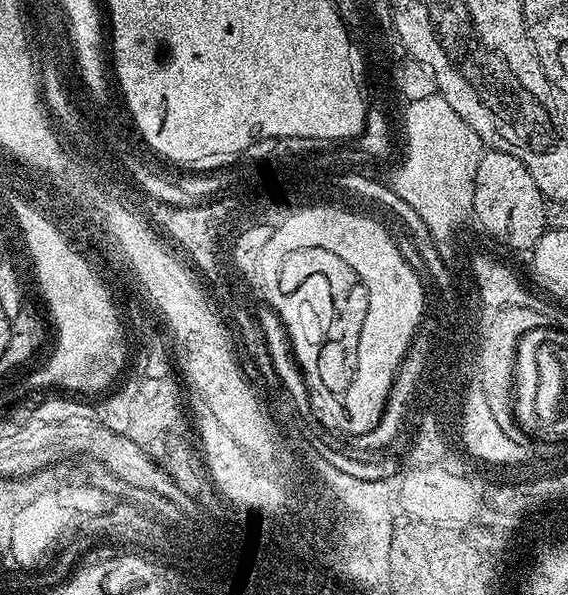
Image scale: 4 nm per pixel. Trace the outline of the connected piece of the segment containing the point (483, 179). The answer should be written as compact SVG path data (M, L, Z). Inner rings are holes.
M490 149L482 154L482 168L478 176L477 206L473 213L477 228L482 228L494 241L510 249L533 250L540 235L546 232L544 207L546 201L536 179L528 175L528 167L499 149Z

